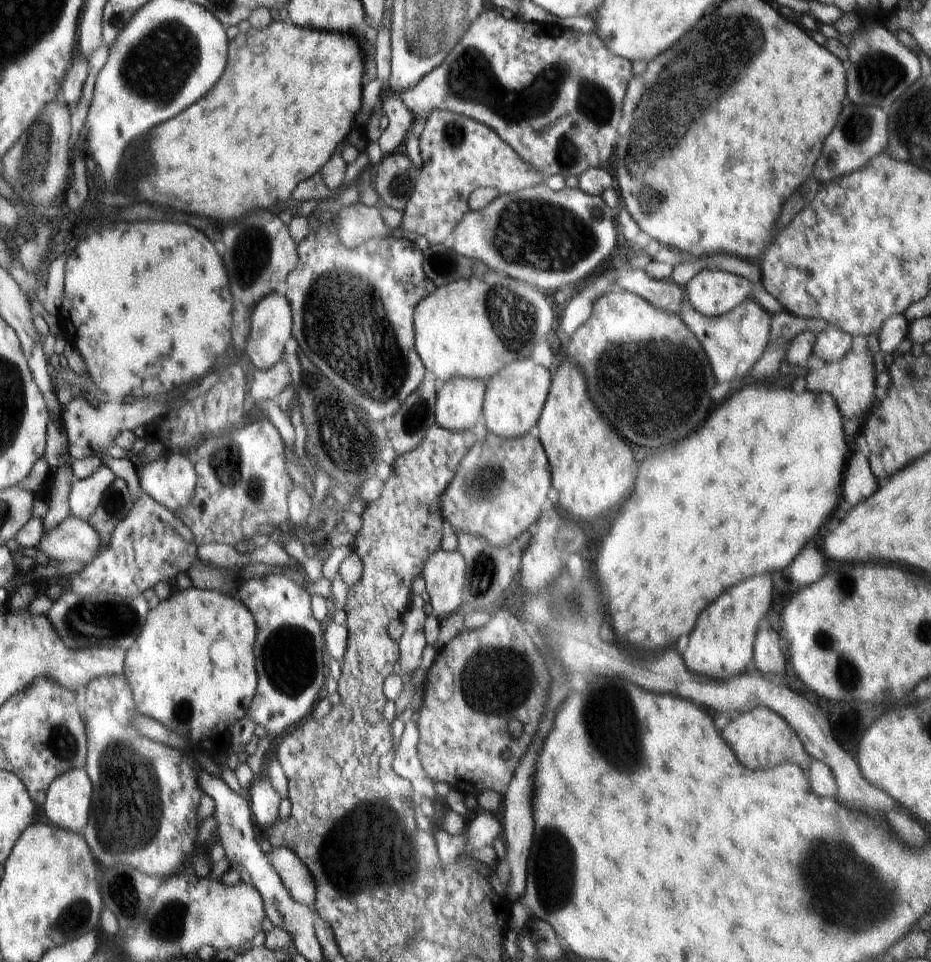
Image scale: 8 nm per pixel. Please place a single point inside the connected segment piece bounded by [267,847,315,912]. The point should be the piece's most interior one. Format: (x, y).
(297, 879)

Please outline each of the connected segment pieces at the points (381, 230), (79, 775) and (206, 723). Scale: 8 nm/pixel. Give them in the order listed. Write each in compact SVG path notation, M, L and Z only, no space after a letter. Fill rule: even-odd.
M362 202L340 210L336 228L341 242L349 249L370 239L386 238L391 232L382 218L380 205L369 207Z
M85 767L57 776L46 796L45 813L54 826L84 835L90 820L94 786Z
M193 586L184 590L180 589L179 592L172 593L168 598L162 599L158 606L150 609L144 621L141 633L136 637L132 646L126 651L126 662L123 673L129 685L132 686L131 691L133 692L133 699L139 710L139 714L158 721L160 724L167 726L170 730L175 730L178 734L181 734L183 739L186 739L187 743L190 744L191 749L201 750L213 756L222 754L227 748L232 746L230 738L232 736L233 724L247 714L247 710L257 691L257 674L253 655L256 635L256 621L254 620L253 614L248 610L248 607L244 606L242 601L234 599L234 597L230 595L225 595L220 591L199 589ZM208 646L212 646L212 650L216 650L216 646L218 646L218 650L224 650L222 654L226 656L226 660L230 662L230 656L232 656L234 664L232 664L232 666L216 666L216 664L222 662L222 658L220 658L220 660L214 660L214 654L212 654L212 660L208 660Z

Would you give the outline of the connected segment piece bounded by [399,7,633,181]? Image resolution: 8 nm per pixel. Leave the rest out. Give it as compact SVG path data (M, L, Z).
M490 7L489 10L484 11L476 20L471 22L468 30L456 43L456 46L450 51L450 54L434 70L431 70L424 78L416 82L416 84L402 91L399 96L411 112L413 122L419 116L428 118L434 109L440 109L473 118L481 122L484 126L495 130L496 134L499 134L500 138L503 138L503 141L508 143L524 162L537 168L543 174L543 180L546 181L546 178L550 175L562 175L564 178L567 176L579 177L587 168L602 166L610 158L612 149L617 144L619 135L616 130L622 118L623 100L625 99L628 83L632 78L632 71L631 62L628 59L618 58L616 54L612 54L605 45L605 42L596 36L596 34L583 35L580 33L572 33L566 29L556 28L556 24L552 26L552 24L547 22L526 22L522 16L517 19L513 16L511 20L507 20L502 15L502 12Z

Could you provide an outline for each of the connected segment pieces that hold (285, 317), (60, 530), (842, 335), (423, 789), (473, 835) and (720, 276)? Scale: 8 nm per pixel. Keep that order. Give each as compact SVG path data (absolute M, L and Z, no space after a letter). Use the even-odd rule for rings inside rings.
M274 291L256 303L251 314L251 331L244 348L252 362L252 368L270 370L283 359L284 343L293 336L292 327L292 309L290 301L284 295Z
M74 515L43 535L39 547L53 563L80 561L88 564L102 550L98 532L87 520Z
M828 325L824 331L817 335L813 354L828 363L837 363L845 358L851 348L852 335L838 330L834 325Z
M413 719L405 723L400 743L395 750L392 768L396 774L412 783L417 801L422 795L430 798L438 796L434 789L435 780L425 771L419 757L420 731L418 725Z
M479 810L467 823L468 854L474 849L490 846L496 838L503 838L503 823L500 815Z
M702 269L684 287L690 304L707 317L719 317L752 295L753 283L726 271Z

